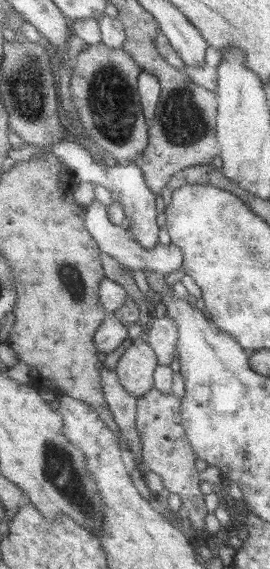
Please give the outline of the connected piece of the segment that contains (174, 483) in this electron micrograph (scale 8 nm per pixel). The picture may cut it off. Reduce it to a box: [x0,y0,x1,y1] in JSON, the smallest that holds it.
[136,388,207,529]

